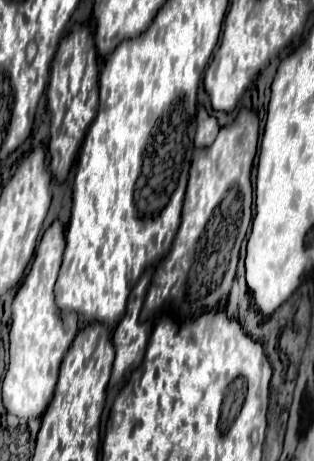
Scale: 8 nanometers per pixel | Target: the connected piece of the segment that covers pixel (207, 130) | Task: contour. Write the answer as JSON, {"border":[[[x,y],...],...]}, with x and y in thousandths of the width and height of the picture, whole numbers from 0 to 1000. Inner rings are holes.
{"border":[[[637,236],[631,249],[624,249],[624,297],[618,297],[618,315],[624,319],[675,315],[675,306],[694,293],[694,284],[701,284],[701,271],[694,271],[688,254],[675,254],[650,236]]]}

